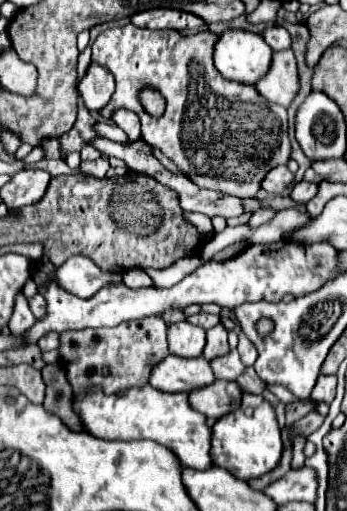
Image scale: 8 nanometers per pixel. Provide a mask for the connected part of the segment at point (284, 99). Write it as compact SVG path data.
M293 50L273 52L269 72L255 84L257 92L265 96L269 102L277 102L279 106L289 106L299 92L299 78Z

